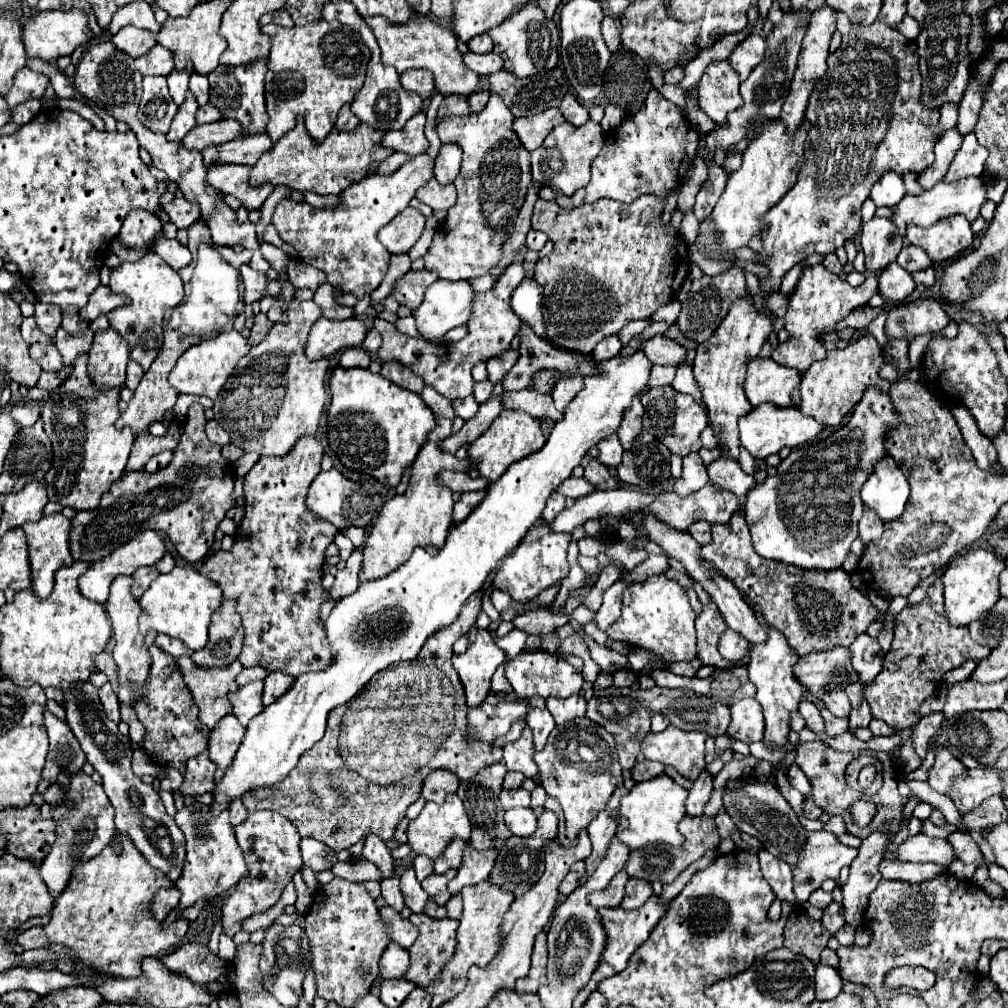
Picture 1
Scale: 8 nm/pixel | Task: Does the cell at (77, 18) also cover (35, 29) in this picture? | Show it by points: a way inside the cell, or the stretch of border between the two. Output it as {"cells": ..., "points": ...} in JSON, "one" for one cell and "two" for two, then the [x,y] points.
{"cells":"one","points":[[56,22]]}

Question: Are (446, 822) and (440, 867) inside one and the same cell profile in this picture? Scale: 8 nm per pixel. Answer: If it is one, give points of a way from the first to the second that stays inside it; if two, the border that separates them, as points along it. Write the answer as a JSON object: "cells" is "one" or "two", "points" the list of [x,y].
{"cells":"two","points":[[433,860],[441,856],[441,853],[445,851],[445,849],[449,846],[449,843],[453,842],[453,839],[461,838],[462,840],[468,842]]}

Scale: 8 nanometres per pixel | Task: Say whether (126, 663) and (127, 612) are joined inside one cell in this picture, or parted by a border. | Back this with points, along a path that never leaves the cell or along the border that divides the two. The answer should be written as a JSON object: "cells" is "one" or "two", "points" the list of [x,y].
{"cells":"one","points":[[127,638]]}

